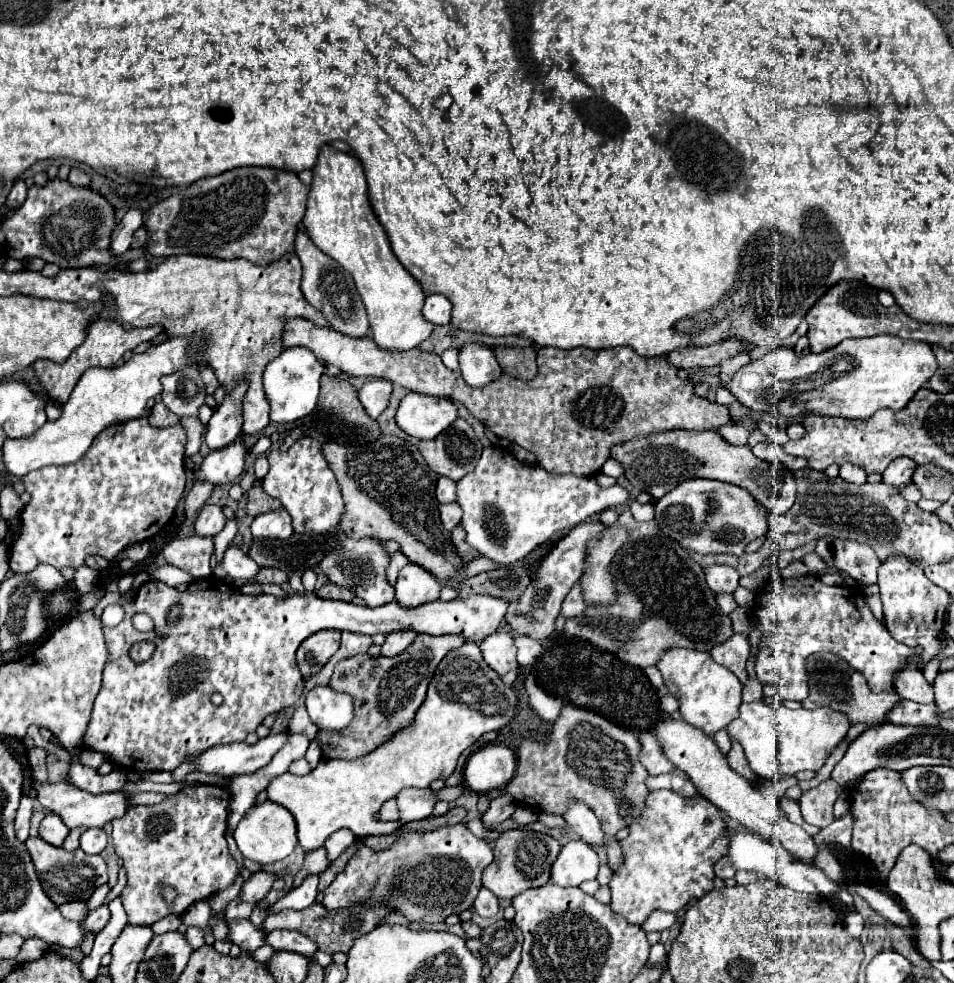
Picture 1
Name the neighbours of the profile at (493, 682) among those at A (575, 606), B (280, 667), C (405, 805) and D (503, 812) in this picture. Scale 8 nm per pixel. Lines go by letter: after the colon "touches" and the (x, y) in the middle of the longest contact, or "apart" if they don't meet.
A: apart
B: touches (471, 641)
C: touches (413, 787)
D: apart

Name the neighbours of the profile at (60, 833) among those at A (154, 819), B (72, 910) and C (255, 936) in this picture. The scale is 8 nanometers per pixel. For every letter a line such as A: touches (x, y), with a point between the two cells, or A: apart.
A: apart
B: apart
C: apart

